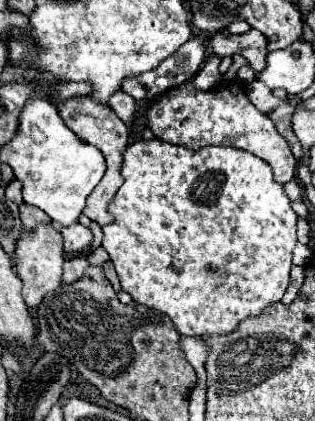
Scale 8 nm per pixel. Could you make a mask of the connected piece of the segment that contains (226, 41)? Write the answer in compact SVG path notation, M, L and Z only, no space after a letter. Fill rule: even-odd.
M253 28L247 34L237 34L237 36L223 36L221 32L217 32L209 40L209 48L215 50L217 56L241 54L243 58L247 58L247 62L251 64L255 74L265 68L263 60L267 56L267 44L266 37Z

